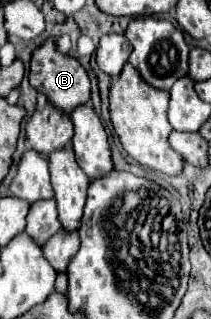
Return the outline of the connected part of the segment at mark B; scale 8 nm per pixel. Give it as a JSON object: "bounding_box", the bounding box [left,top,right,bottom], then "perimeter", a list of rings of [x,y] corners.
{"bounding_box":[29,38,91,114],"perimeter":[[[51,38],[33,52],[29,82],[31,82],[31,86],[37,92],[45,94],[45,98],[57,110],[61,110],[63,114],[71,114],[77,106],[83,106],[89,100],[89,86],[91,86],[91,82],[89,82],[89,76],[87,76],[85,68],[75,58],[59,54],[55,50],[55,40],[51,40]]]}

